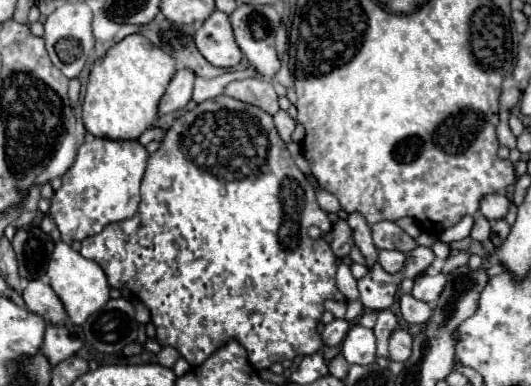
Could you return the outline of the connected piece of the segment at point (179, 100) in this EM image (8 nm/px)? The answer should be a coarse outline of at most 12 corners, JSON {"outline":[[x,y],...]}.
{"outline":[[176,71],[160,99],[158,115],[184,109],[192,99],[194,73]]}

